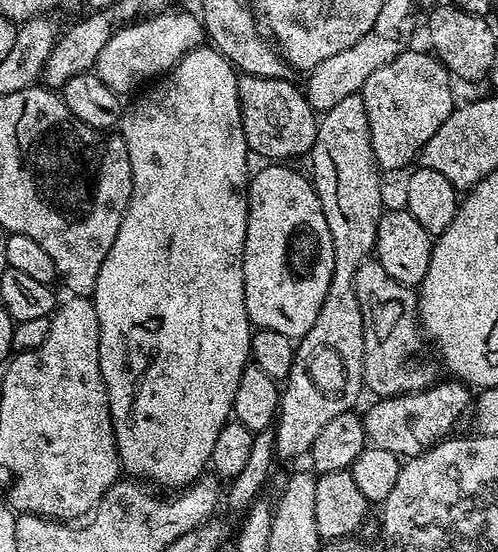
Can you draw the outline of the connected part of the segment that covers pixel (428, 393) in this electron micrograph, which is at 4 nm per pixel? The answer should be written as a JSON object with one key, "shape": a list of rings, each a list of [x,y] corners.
{"shape":[[[447,379],[444,385],[436,383],[420,393],[380,397],[372,402],[361,413],[368,442],[381,447],[381,451],[393,451],[399,458],[406,459],[432,449],[438,441],[444,440],[462,419],[463,412],[472,408],[473,393],[462,381]]]}

